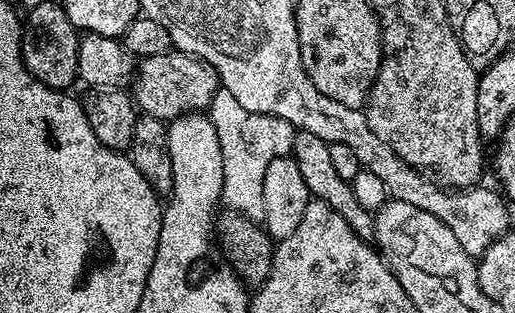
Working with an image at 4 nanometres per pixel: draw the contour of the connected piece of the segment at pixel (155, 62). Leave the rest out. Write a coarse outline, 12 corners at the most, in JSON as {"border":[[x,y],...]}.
{"border":[[179,49],[136,63],[131,97],[166,124],[208,111],[217,74]]}

